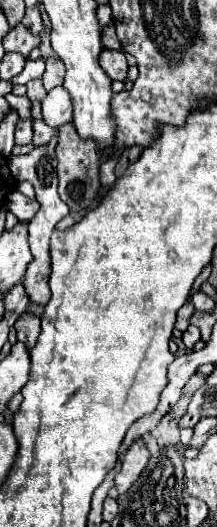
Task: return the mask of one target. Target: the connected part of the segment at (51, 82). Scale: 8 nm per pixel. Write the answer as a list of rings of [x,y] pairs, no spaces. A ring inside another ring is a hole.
[[[46,58],[46,72],[44,72],[44,88],[52,90],[64,82],[64,62],[60,58]]]

